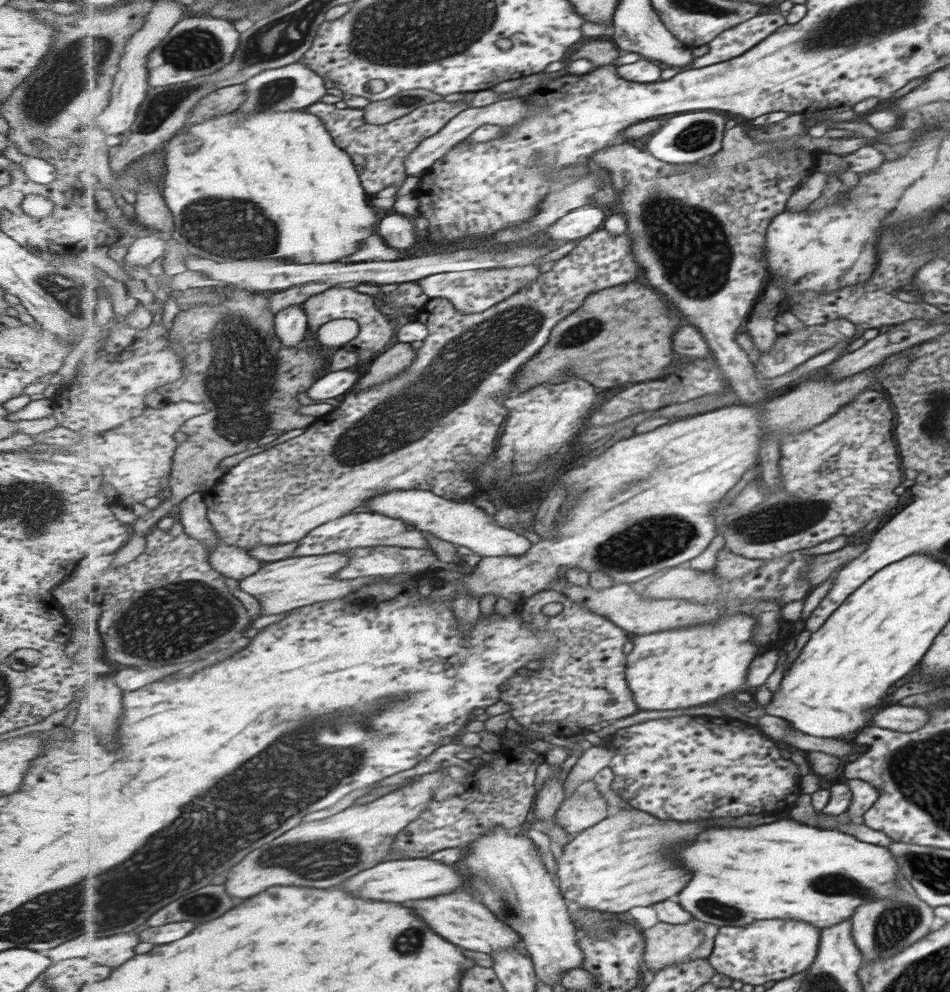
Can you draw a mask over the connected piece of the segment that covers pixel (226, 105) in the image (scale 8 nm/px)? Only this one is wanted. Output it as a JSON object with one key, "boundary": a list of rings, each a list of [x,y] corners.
{"boundary":[[[245,83],[220,88],[199,102],[195,110],[189,115],[185,127],[199,124],[201,121],[206,121],[214,116],[221,116],[221,114],[225,116],[225,114],[236,112],[237,108],[240,108],[247,100],[247,97]]]}

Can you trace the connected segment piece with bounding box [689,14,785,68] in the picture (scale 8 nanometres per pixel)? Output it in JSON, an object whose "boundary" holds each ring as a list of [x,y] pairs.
{"boundary":[[[781,14],[755,16],[753,20],[717,36],[717,40],[708,44],[709,51],[697,57],[689,68],[705,68],[711,64],[736,59],[737,56],[745,54],[749,48],[763,41],[767,34],[771,34],[775,28],[779,28],[783,24],[785,24],[785,18]]]}

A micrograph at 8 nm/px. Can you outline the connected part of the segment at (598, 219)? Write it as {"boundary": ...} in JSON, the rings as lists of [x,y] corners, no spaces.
{"boundary":[[[595,203],[572,210],[552,224],[547,232],[557,243],[584,239],[591,233],[601,230],[609,211]]]}

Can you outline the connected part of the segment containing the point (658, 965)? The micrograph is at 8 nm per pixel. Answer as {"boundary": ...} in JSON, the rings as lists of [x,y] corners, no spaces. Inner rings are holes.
{"boundary":[[[698,919],[681,925],[659,922],[653,928],[644,930],[643,932],[647,940],[644,954],[646,962],[645,973],[648,969],[651,969],[654,972],[653,976],[655,976],[666,966],[693,959],[709,958],[716,946],[719,930],[720,928],[715,926],[715,924],[708,924]]]}

